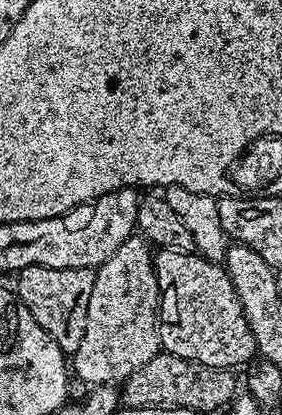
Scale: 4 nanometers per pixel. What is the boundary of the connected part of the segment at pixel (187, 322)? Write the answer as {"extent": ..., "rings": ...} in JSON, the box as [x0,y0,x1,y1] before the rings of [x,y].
{"extent":[153,248,257,370],"rings":[[[170,248],[158,249],[153,259],[160,293],[158,323],[162,349],[222,370],[246,367],[257,354],[255,337],[226,265],[211,262],[198,252]]]}

